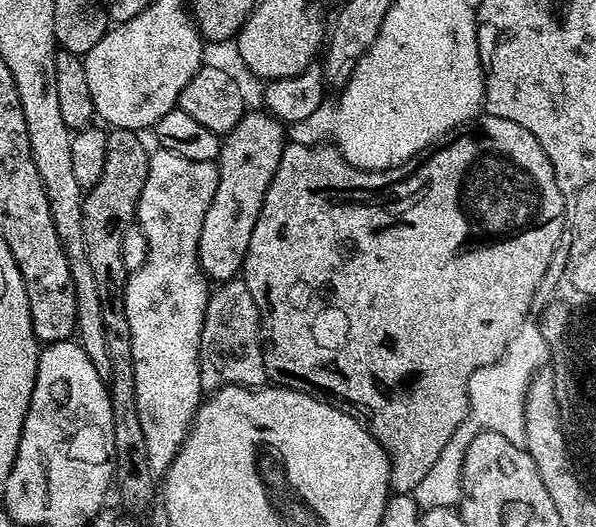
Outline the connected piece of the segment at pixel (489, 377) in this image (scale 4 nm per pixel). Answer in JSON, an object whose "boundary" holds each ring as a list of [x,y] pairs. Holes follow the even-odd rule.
{"boundary":[[[533,322],[522,324],[521,329],[511,338],[504,356],[491,366],[483,366],[471,374],[469,383],[469,414],[451,434],[447,446],[443,446],[443,454],[435,458],[431,470],[415,486],[412,498],[422,510],[439,510],[440,508],[457,508],[461,503],[461,479],[463,478],[463,458],[467,446],[471,446],[471,438],[481,432],[498,432],[508,440],[516,440],[524,446],[527,442],[525,417],[527,405],[525,396],[529,393],[529,384],[538,370],[546,367],[550,359],[550,349],[544,340],[538,325]],[[546,362],[546,364],[545,364]]]}

